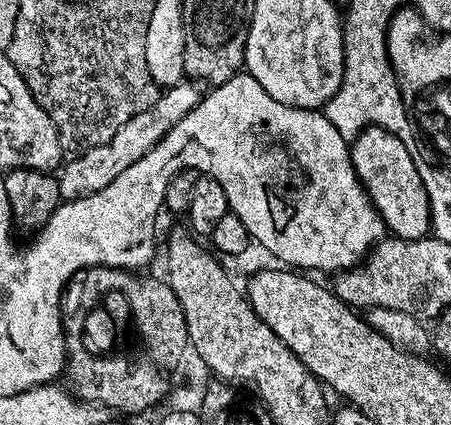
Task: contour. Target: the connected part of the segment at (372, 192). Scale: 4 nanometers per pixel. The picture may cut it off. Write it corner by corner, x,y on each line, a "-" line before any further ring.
367,126
356,135
350,153
356,179
364,187
373,209
384,222
387,233
402,240
429,237
432,229
429,190
419,178
413,151
388,130
383,130
380,126

